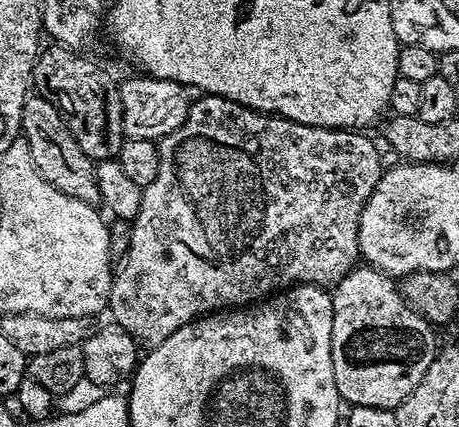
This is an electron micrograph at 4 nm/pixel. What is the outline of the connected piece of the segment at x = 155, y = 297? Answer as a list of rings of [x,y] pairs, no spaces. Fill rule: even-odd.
[[[203,95],[192,104],[191,111],[187,116],[185,123],[181,127],[177,127],[177,131],[173,131],[169,136],[162,138],[158,142],[159,146],[159,171],[157,179],[153,179],[153,183],[149,183],[143,190],[143,199],[139,216],[135,218],[131,229],[131,246],[127,249],[127,258],[123,261],[123,266],[118,266],[117,272],[114,274],[111,282],[111,300],[109,302],[109,313],[112,313],[114,324],[119,325],[125,331],[129,331],[129,335],[140,346],[154,347],[165,343],[165,339],[169,339],[169,335],[173,335],[173,331],[177,331],[181,327],[185,327],[189,322],[196,320],[204,315],[210,315],[220,307],[246,307],[252,303],[262,302],[264,299],[284,290],[292,288],[298,284],[301,285],[317,285],[320,287],[330,286],[332,283],[338,283],[341,278],[352,269],[356,268],[357,262],[360,260],[359,251],[359,220],[361,219],[361,211],[365,207],[365,203],[372,200],[376,196],[375,188],[379,185],[379,176],[385,173],[385,165],[379,162],[379,149],[373,142],[367,138],[368,134],[363,131],[352,131],[350,129],[323,129],[319,125],[302,125],[300,121],[290,121],[284,117],[277,117],[269,113],[257,113],[255,109],[247,109],[244,105],[239,105],[235,101],[230,101],[224,97],[216,97],[214,95]]]

